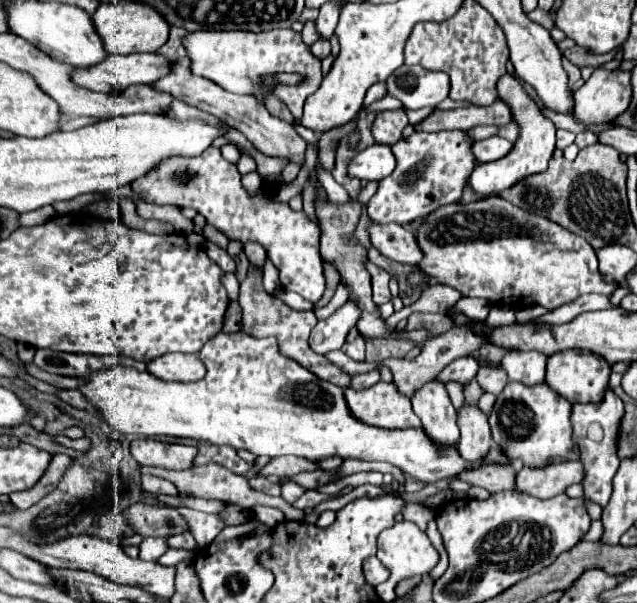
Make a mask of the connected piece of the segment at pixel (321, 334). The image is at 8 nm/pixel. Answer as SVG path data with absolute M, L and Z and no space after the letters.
M348 301L344 307L340 307L332 317L318 321L318 325L312 329L310 335L310 347L318 355L326 355L330 351L336 351L344 345L344 339L348 331L356 325L360 317L360 309Z

